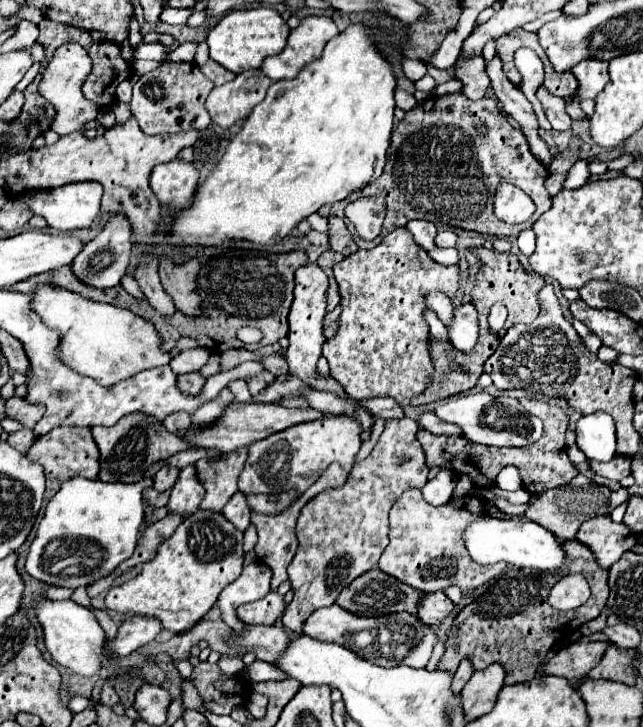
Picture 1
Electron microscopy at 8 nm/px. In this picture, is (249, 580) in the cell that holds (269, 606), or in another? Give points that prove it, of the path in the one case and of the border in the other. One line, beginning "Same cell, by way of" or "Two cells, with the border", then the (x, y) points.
Two cells, with the border (246, 625), (236, 617), (236, 609), (243, 604), (256, 602), (264, 598), (270, 591)

